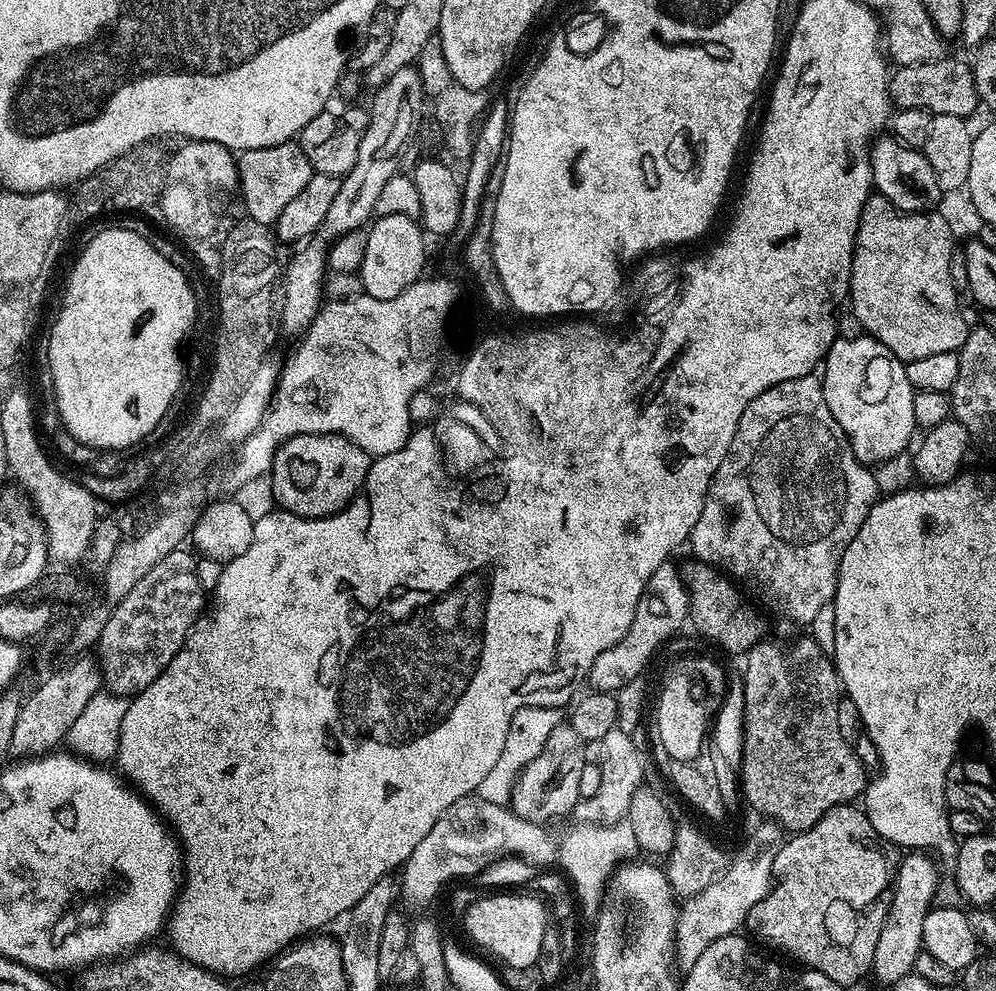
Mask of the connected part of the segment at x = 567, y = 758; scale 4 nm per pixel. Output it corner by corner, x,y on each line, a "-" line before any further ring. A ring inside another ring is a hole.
578,738
566,740
568,746
552,746
552,739
542,746
542,754
534,758
520,772
516,785
512,788
510,807
512,813
526,822
551,825
551,820
560,820
564,815
575,813
576,805
580,803
578,794
578,781
582,774
582,766
586,762
584,748
586,741

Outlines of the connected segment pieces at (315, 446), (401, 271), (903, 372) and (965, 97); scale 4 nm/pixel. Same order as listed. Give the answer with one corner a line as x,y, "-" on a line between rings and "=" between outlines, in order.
301,432
299,436
292,436
284,441
274,454
270,473
272,493
277,505
283,511
292,512
296,516
304,516
307,520
319,520
321,516
335,516
341,508
348,507
348,503
356,499
363,489
369,463
368,452
345,436
=
390,214
371,221
367,229
366,258
362,258
360,277
364,283
364,295
379,300
398,298
415,280
421,279
424,272
424,239
421,225
413,217
=
841,335
830,346
827,356
822,361
824,393
826,406
830,406
830,414
834,414
834,418
847,434
854,454
862,463
877,466
876,464
883,465
909,447
907,444
912,440
912,431
917,431
918,428
914,418
916,392
908,377
905,361
898,359
890,349
882,346
882,342
878,342
873,336
859,335
=
941,58
939,60
931,60
930,62
922,62
921,64
905,64
897,67
895,71
891,73
888,81
888,93
892,95
892,101
895,107
897,109
924,108
926,111
937,116
954,114
955,116
965,118
971,117
971,112
976,108
976,95
978,95
975,71
973,71
969,65
967,68
960,60
948,59
949,58

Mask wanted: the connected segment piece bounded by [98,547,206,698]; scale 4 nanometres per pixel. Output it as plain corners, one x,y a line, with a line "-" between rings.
175,548
158,566
150,566
108,617
98,641
98,663
103,687
115,696
131,698
146,690
178,654
188,631
205,611
206,590
198,582
197,557
184,551

